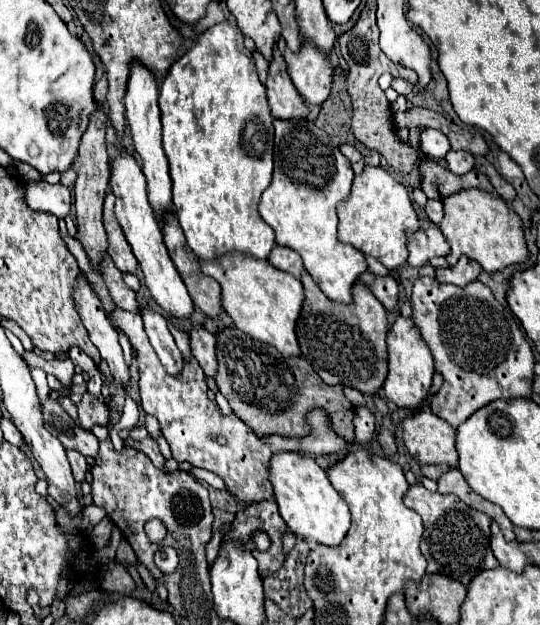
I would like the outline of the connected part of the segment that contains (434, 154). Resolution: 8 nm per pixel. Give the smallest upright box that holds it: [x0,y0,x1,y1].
[420,128,450,160]

